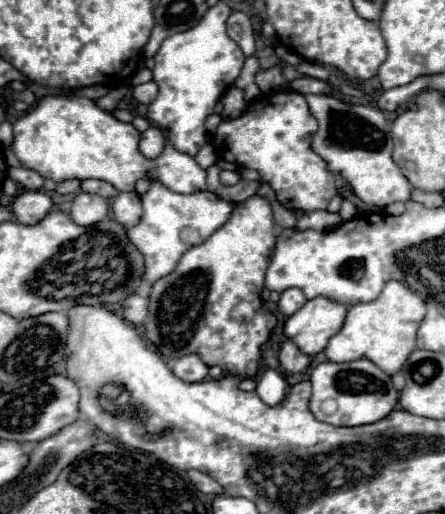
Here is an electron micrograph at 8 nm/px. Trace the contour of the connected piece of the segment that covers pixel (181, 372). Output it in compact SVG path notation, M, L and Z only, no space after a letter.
M185 355L185 359L175 359L171 369L185 383L199 383L209 375L209 367L199 359L199 355Z

